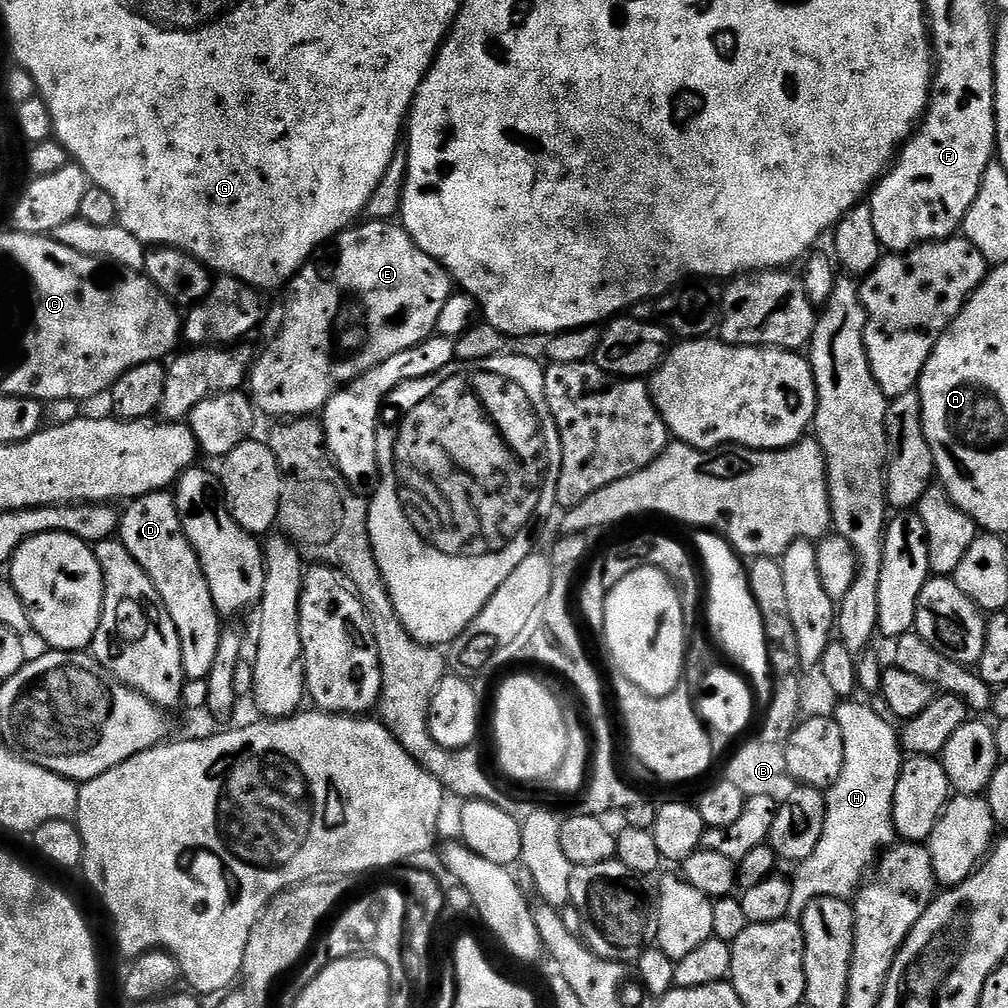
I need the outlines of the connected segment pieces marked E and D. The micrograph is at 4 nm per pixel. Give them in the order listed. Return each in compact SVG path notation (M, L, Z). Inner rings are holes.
M376 220L373 224L364 224L361 228L356 227L349 227L335 237L336 253L333 254L332 260L326 261L325 264L316 264L317 262L305 264L287 287L279 293L279 296L281 295L280 301L273 308L271 305L267 309L262 321L264 345L261 346L260 352L258 348L258 355L253 359L250 375L246 381L250 399L263 415L265 412L268 416L280 416L276 418L308 418L313 414L323 413L324 407L330 402L330 398L334 393L343 390L346 385L351 384L362 374L374 370L374 366L386 362L386 358L394 358L394 354L402 354L402 350L410 350L414 346L418 346L436 331L438 314L442 311L442 306L446 306L446 298L450 298L454 291L454 281L447 270L434 258L430 258L430 254L423 252L408 237L407 232L399 223L383 224L382 221Z
M168 490L151 492L139 496L125 508L128 509L125 512L121 511L118 516L118 539L126 546L126 550L130 550L134 562L142 566L142 570L154 586L160 607L164 609L164 614L170 618L170 622L174 622L174 630L178 634L182 650L182 670L185 677L188 680L207 681L210 670L214 670L214 654L218 654L222 617L214 606L214 598L210 594L206 574L200 569L200 560L196 556L196 551L192 549L192 543L182 530L182 522L178 518L176 509L176 497Z

